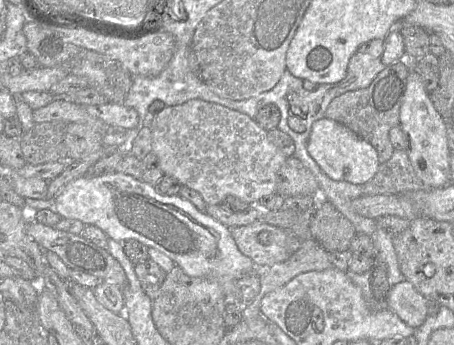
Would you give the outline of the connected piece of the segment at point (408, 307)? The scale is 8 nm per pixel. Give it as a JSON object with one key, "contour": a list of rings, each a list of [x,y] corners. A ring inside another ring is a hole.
{"contour":[[[407,280],[390,288],[387,307],[408,326],[415,329],[423,324],[428,315],[427,298]]]}

